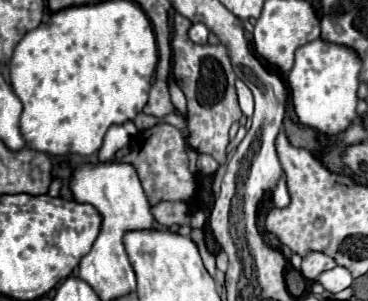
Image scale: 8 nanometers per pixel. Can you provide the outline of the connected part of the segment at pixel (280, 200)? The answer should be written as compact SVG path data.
M282 177L280 183L278 183L278 187L274 189L274 205L276 207L286 207L288 201L290 201L290 197L288 197L288 189L286 189L286 181Z

